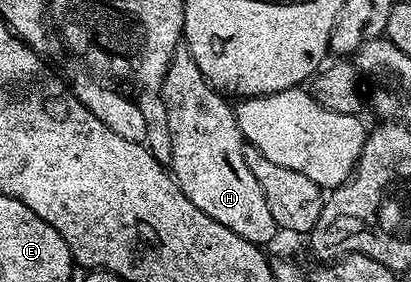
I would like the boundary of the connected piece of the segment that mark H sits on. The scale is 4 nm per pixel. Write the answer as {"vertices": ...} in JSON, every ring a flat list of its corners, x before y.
{"vertices":[[178,48,173,54,171,63,167,67,165,86,161,88,161,96,164,97,165,105,169,109,171,155,173,156,171,172,183,195,187,195,187,199,191,199,191,203,195,203,195,207,199,207,203,215,211,215,215,223,223,223,227,231,235,231,235,235,247,239,252,245,265,247,273,236,278,236,279,230,275,219,271,219,271,211,267,208,263,187,259,187,259,179,255,179,255,175,251,175,251,167,247,167,245,158,247,142,239,131,234,106,228,105,225,102,228,100,210,85,203,71,199,71,188,48]]}

